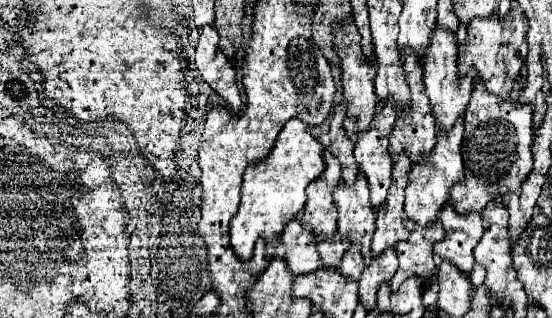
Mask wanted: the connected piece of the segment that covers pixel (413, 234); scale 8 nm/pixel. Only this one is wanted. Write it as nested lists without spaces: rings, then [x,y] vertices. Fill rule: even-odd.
[[[406,219],[406,227],[410,229],[410,237],[408,241],[396,245],[400,267],[390,281],[392,291],[396,291],[410,277],[420,277],[422,281],[432,279],[436,275],[432,247],[444,239],[444,229],[440,223],[436,223],[436,227],[416,227]]]

